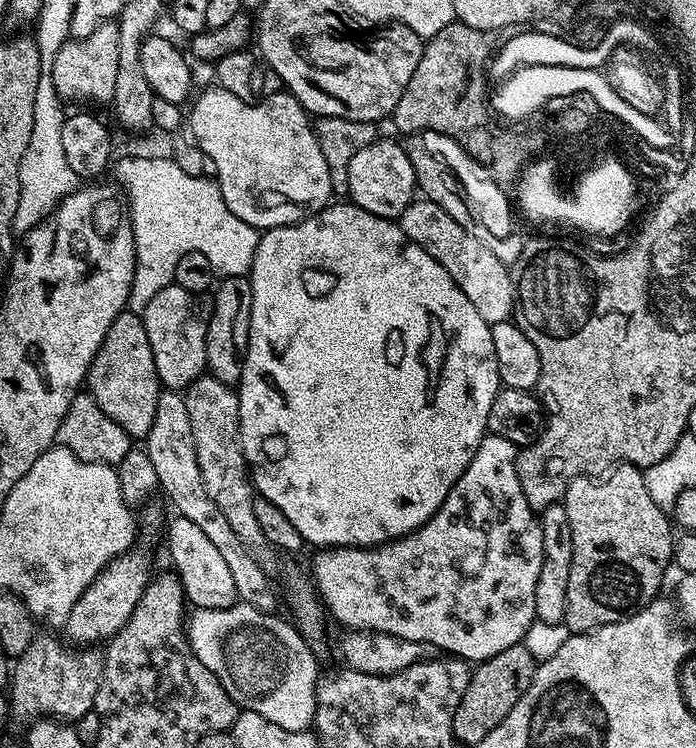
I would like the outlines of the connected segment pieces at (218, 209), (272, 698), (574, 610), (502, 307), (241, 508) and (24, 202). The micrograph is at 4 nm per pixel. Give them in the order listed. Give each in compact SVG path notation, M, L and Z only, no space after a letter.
M128 156L118 160L114 164L114 180L126 197L136 251L136 269L127 311L144 313L146 306L150 306L150 298L175 281L178 258L182 258L182 254L206 254L213 273L221 277L251 273L261 233L242 222L238 214L230 214L230 206L226 206L215 179L186 174L186 170L171 158L151 160L148 156Z
M239 602L228 608L198 608L186 620L188 645L198 662L202 662L202 666L206 666L206 670L218 678L226 694L230 694L232 701L243 711L262 714L262 718L274 722L274 726L282 726L282 730L307 732L313 727L316 718L318 657L312 653L310 646L306 646L296 625L287 619L279 620L278 617L279 615Z
M617 464L603 478L575 476L564 491L562 503L566 518L570 518L570 542L574 542L563 622L572 634L589 632L610 622L622 622L622 618L638 614L638 610L661 595L664 571L672 564L674 524L669 513L654 506L654 498L650 498L650 490L646 490L641 469L634 464Z
M427 198L413 199L412 204L406 206L406 210L399 216L398 223L410 242L422 246L422 250L426 250L426 254L430 254L430 258L434 258L434 262L438 262L438 266L442 266L442 270L454 278L462 294L470 298L474 310L478 310L479 316L486 323L493 325L513 319L518 299L509 265L501 262L494 250L478 242L474 234L458 226L458 222L454 222L454 218L450 218L442 206Z
M205 374L189 386L184 392L186 410L190 414L190 430L194 430L194 446L198 452L198 470L202 470L202 482L206 482L206 494L214 498L214 506L222 510L226 516L226 522L230 522L234 534L240 536L240 540L253 553L260 554L266 548L266 541L262 534L262 526L258 526L258 518L254 518L254 489L250 479L248 461L244 459L244 451L240 445L240 397L237 389L231 384L218 382L210 374Z
M43 106L34 110L34 130L30 130L30 146L26 146L26 154L22 154L20 166L20 197L18 210L14 210L12 231L16 234L29 232L40 223L64 197L76 191L78 178L70 165L66 163L66 154L58 144L58 125L62 120L62 112L52 108L47 112Z

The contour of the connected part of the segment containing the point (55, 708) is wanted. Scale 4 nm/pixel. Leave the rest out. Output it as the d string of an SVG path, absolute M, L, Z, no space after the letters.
M37 635L28 649L15 657L10 668L10 712L15 719L17 716L23 722L33 718L75 722L82 714L95 709L104 669L104 652L96 646L69 646L60 640Z

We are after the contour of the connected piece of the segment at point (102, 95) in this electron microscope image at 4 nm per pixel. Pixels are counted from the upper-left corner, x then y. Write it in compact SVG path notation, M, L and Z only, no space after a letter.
M115 22L98 24L94 34L81 40L69 39L52 59L52 84L64 100L89 100L107 105L114 98L118 75L118 26Z

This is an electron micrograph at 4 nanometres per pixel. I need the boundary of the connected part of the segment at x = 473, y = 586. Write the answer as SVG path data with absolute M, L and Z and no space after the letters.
M485 434L462 478L454 482L450 494L446 494L440 509L418 531L390 544L382 544L379 548L326 548L317 551L311 557L310 570L318 570L319 558L320 568L324 566L324 576L322 576L322 586L316 586L316 590L327 613L331 617L333 615L338 623L345 624L343 626L345 629L357 632L381 632L398 638L410 638L414 642L426 642L449 657L469 662L488 660L502 650L521 643L531 624L537 620L534 610L534 589L538 586L538 573L542 570L544 547L539 515L532 511L530 502L526 502L526 494L522 494L522 482L518 482L517 455L518 449L514 442L501 436Z

